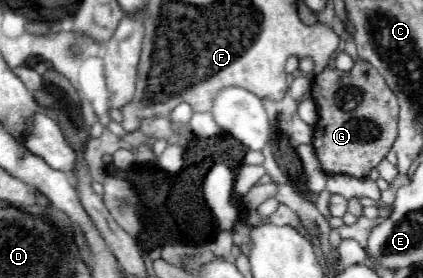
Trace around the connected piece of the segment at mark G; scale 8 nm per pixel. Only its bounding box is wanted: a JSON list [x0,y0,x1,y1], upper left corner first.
[312,59,398,179]

